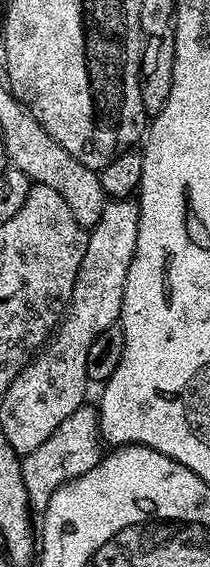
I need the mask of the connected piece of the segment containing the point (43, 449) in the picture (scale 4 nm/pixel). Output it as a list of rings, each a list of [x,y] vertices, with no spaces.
[[[85,403],[69,415],[61,425],[51,433],[46,443],[41,443],[36,450],[23,454],[20,466],[22,467],[22,481],[26,483],[28,502],[33,510],[43,511],[50,503],[54,491],[62,487],[67,481],[81,477],[90,467],[100,462],[102,449],[96,446],[98,442],[98,413],[91,404]]]

